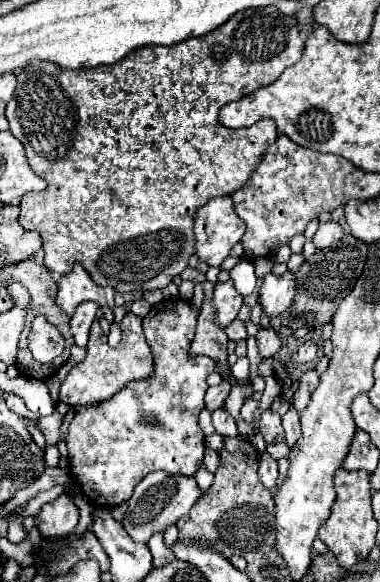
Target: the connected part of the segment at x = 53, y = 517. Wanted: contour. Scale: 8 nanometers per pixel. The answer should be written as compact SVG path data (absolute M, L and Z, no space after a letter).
M61 494L57 500L45 504L35 516L35 528L41 536L59 538L75 530L79 522L79 508L73 502L71 494Z

